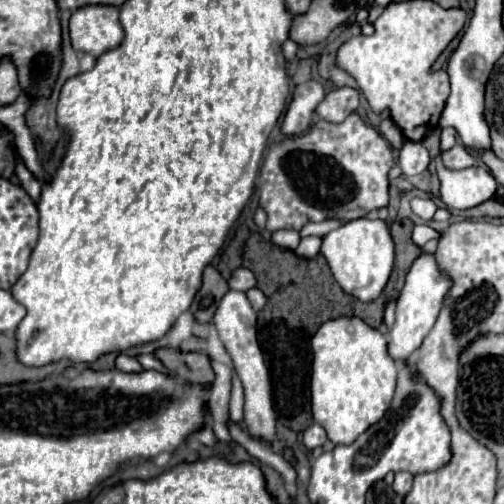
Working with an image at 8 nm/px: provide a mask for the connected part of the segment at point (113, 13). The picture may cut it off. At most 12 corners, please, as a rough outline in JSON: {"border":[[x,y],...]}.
{"border":[[119,10],[73,12],[75,50],[99,58],[123,42]]}

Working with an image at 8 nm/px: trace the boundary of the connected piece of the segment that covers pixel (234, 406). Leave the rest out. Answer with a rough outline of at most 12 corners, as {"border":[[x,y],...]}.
{"border":[[233,376],[229,420],[243,420],[243,386]]}

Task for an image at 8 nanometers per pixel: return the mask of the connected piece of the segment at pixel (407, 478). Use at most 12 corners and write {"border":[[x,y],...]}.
{"border":[[397,472],[393,490],[407,496],[413,486],[413,474]]}

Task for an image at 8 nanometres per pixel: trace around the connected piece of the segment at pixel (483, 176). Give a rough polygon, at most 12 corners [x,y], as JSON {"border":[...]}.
{"border":[[439,164],[441,200],[475,208],[497,190],[483,166],[451,172]]}

